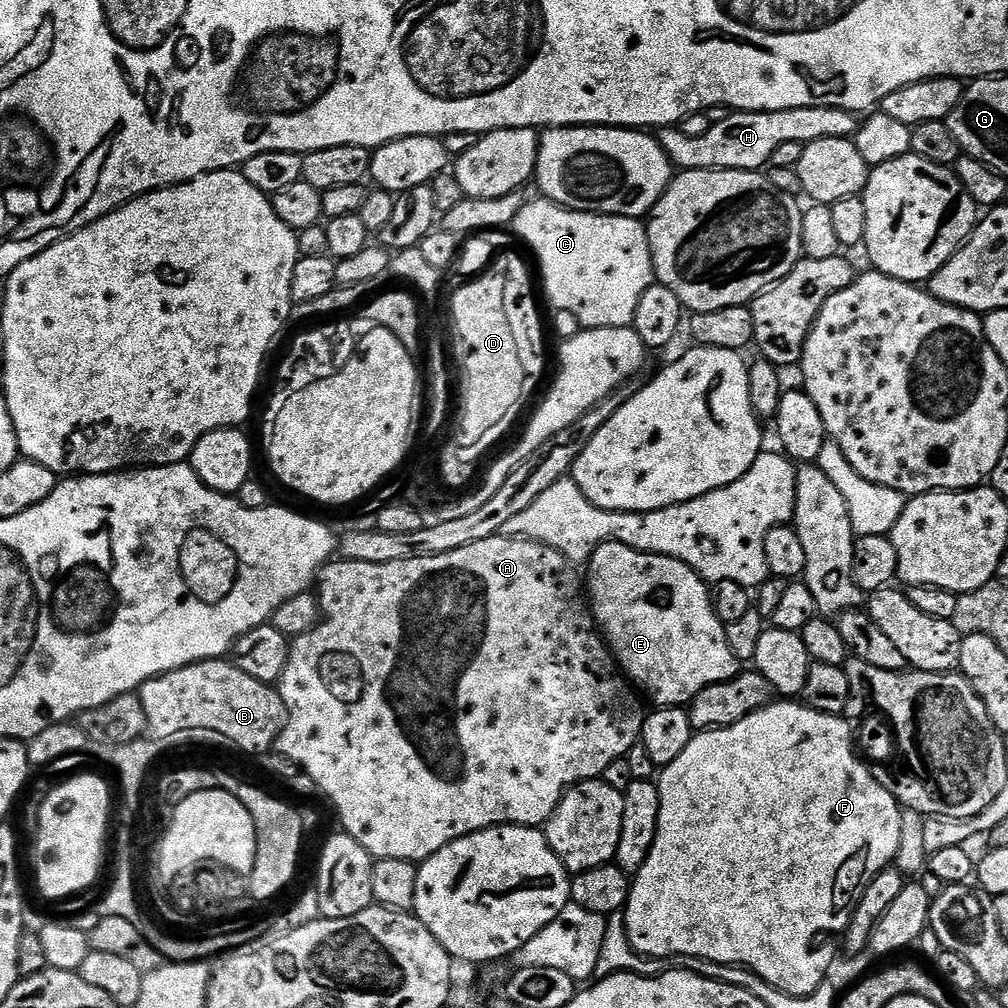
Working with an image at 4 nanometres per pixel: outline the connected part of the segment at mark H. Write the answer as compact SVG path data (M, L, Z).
M802 106L777 112L741 112L728 114L725 120L717 119L698 138L689 138L682 134L678 126L659 129L658 139L664 152L672 159L677 169L706 170L707 168L725 168L726 170L746 170L755 172L763 169L771 161L774 150L785 142L798 142L806 145L818 142L822 138L855 137L858 127L858 116L841 108L830 106Z

